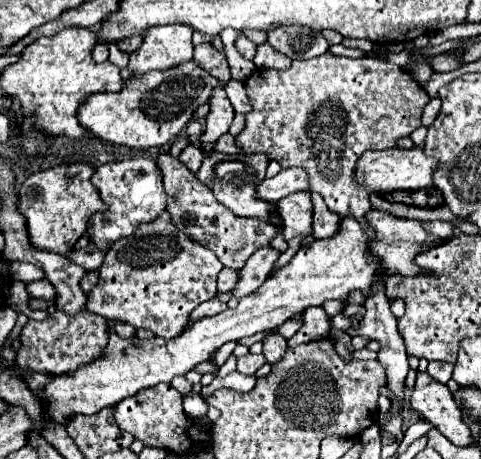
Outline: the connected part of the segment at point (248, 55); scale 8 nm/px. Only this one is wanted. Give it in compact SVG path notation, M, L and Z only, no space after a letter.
M240 36L240 38L238 38L236 48L240 50L240 54L242 54L246 60L252 60L252 58L256 56L256 44L250 42L246 36Z

